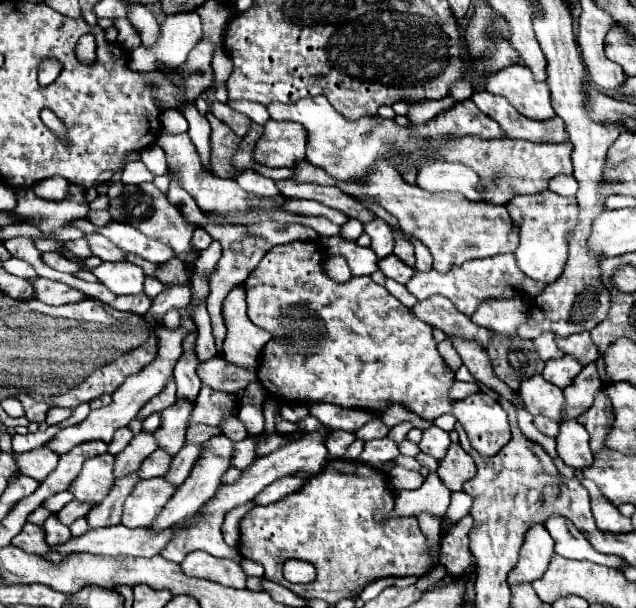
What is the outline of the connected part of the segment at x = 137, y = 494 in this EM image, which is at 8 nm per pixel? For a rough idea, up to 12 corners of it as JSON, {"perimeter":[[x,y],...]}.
{"perimeter":[[139,480],[123,504],[121,524],[149,528],[175,486]]}

